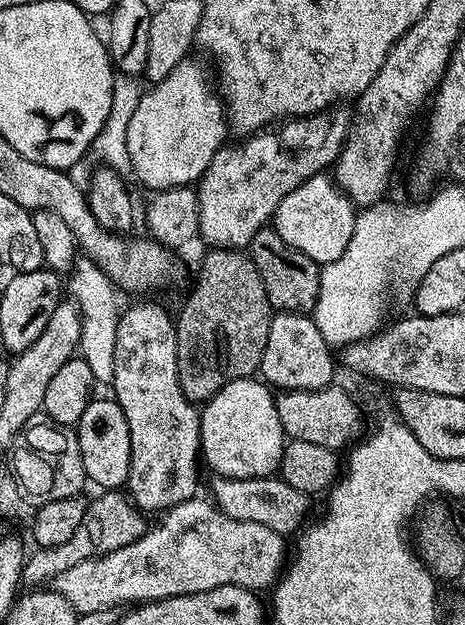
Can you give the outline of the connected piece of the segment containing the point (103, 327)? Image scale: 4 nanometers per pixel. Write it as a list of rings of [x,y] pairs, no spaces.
[[[78,256],[67,277],[67,291],[82,313],[82,329],[79,338],[78,352],[80,358],[86,361],[95,381],[108,384],[113,377],[113,357],[115,356],[115,324],[117,310],[115,311],[115,295],[117,289],[111,279],[106,277],[104,271],[87,256]]]

